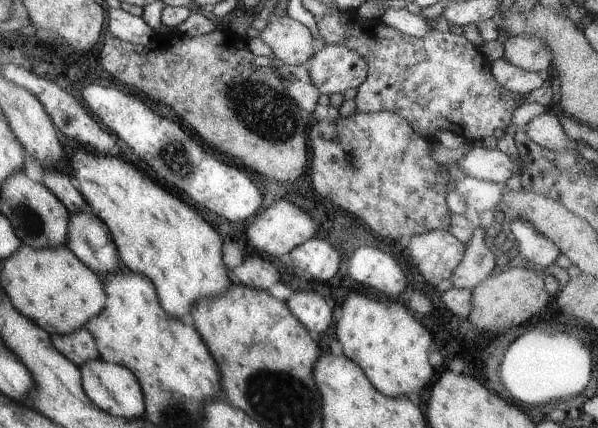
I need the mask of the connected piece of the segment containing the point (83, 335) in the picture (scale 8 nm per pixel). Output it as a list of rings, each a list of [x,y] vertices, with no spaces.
[[[77,328],[63,335],[51,335],[51,339],[54,348],[76,366],[81,367],[86,361],[100,359],[94,338],[86,328]]]

